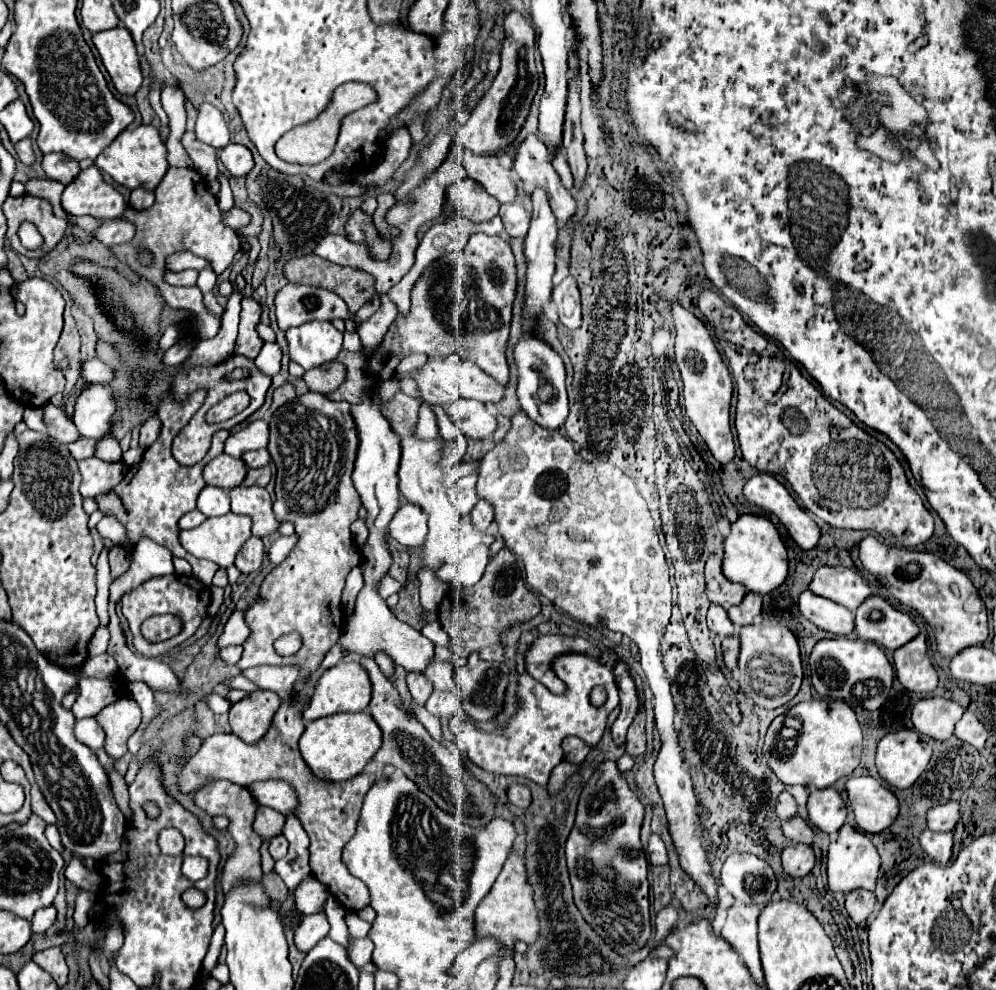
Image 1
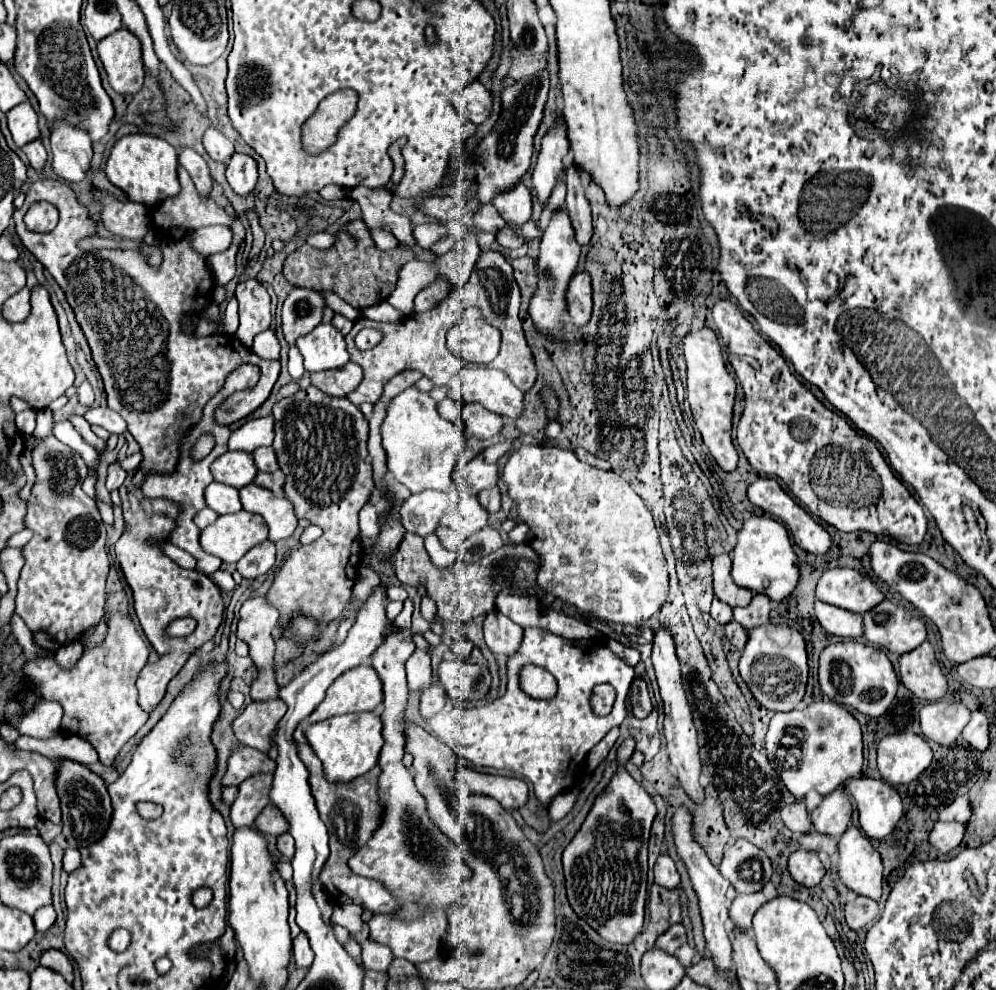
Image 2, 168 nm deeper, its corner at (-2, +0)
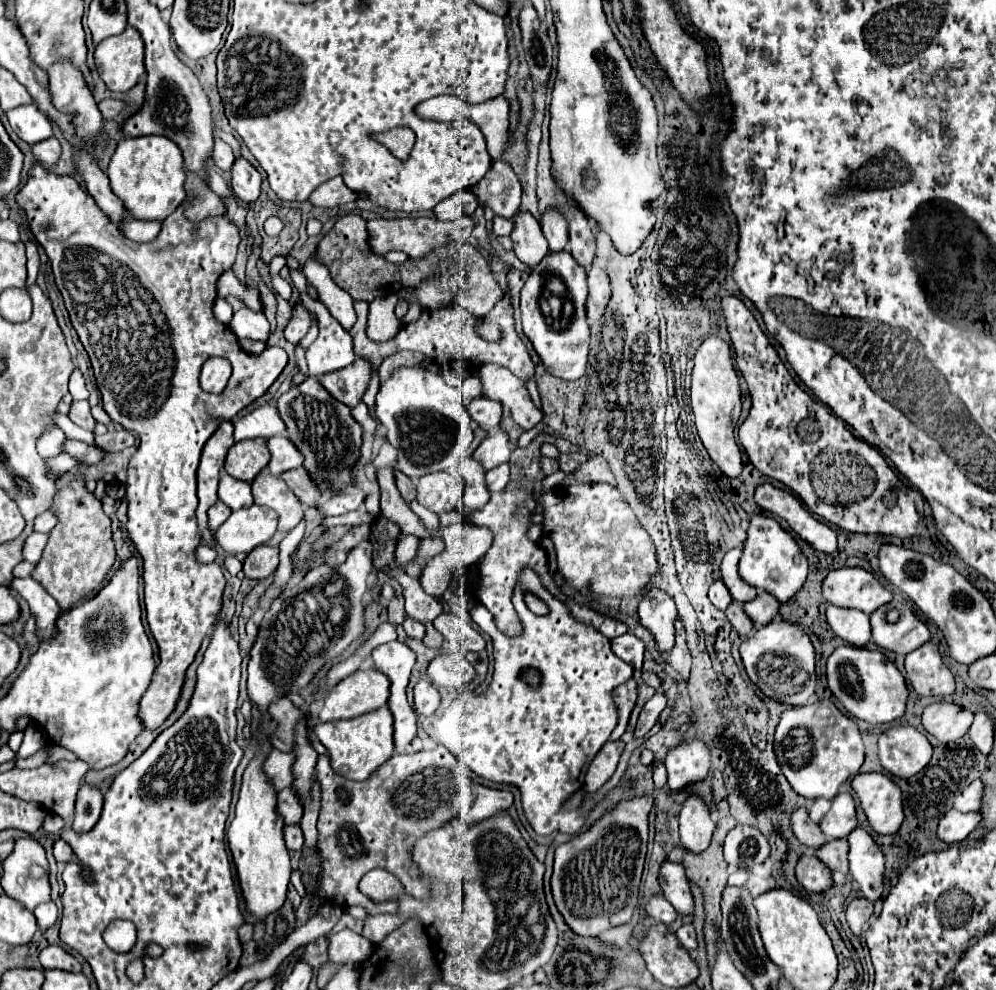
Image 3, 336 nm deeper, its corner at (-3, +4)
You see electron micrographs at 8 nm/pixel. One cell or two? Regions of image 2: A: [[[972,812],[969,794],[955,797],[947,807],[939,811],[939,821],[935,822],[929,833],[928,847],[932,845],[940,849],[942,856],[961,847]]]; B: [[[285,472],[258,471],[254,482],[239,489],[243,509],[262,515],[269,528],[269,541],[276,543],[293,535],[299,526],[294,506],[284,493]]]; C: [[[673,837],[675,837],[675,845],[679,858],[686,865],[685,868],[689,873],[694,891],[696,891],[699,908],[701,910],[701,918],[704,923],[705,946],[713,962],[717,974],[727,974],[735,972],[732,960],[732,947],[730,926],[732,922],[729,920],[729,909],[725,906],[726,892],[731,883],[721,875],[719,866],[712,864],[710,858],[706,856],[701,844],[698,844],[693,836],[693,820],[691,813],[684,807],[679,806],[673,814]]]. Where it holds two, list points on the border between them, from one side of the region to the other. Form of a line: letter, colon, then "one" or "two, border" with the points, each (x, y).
A: two, border (939, 820), (956, 820), (966, 824)
B: two, border (253, 482), (269, 488), (278, 495), (284, 496)
C: one

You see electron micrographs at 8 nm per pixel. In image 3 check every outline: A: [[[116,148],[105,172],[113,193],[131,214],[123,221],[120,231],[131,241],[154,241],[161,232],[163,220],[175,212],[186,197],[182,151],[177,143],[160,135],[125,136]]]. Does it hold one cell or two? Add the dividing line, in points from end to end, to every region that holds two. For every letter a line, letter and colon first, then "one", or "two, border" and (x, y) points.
A: two, border (131, 217), (142, 221), (155, 220), (161, 222)

